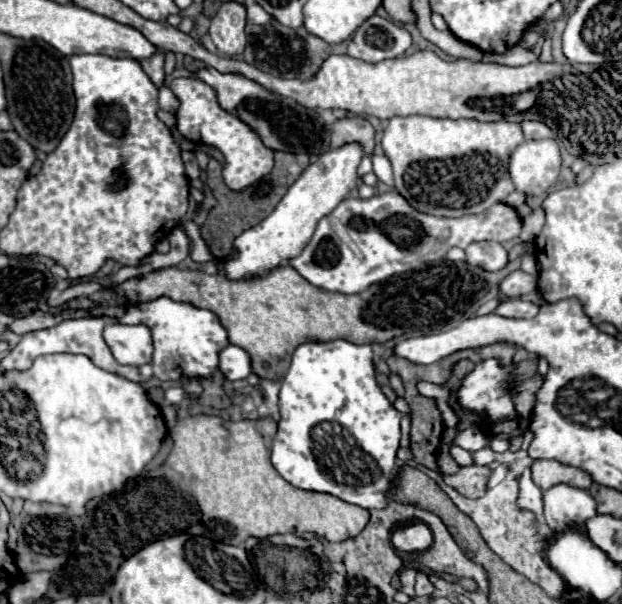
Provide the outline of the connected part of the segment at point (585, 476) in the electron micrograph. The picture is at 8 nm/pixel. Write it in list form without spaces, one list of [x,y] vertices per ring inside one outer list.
[[[535,461],[531,473],[533,473],[533,481],[541,489],[549,489],[549,485],[557,485],[557,483],[569,483],[573,487],[589,489],[593,483],[587,471],[565,465],[561,461]]]

